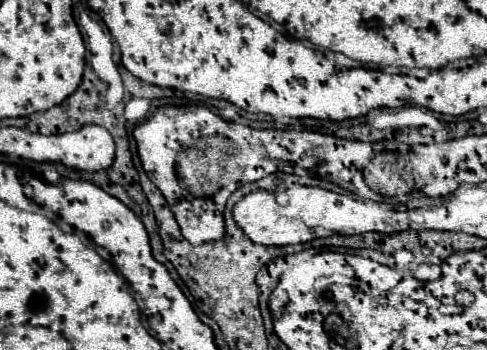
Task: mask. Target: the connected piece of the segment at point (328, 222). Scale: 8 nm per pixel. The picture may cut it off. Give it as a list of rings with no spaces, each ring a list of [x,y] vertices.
[[[296,184],[290,190],[288,204],[278,204],[274,194],[268,190],[250,192],[240,198],[234,206],[232,216],[236,224],[244,230],[248,240],[262,246],[284,247],[286,244],[304,244],[312,238],[324,238],[330,234],[364,234],[364,232],[396,232],[396,230],[422,230],[422,228],[436,228],[436,230],[450,230],[452,228],[452,210],[448,204],[436,206],[434,210],[397,211],[386,209],[385,204],[371,199],[365,201],[354,200],[350,196],[342,196],[318,186],[304,186]]]

